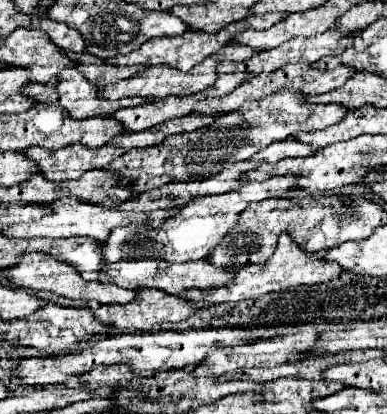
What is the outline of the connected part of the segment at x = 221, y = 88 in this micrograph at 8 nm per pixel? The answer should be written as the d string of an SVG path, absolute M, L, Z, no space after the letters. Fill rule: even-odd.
M223 74L217 78L217 82L213 86L209 86L203 94L207 98L217 98L217 96L225 96L229 92L233 92L239 84L245 82L245 76L247 74Z

